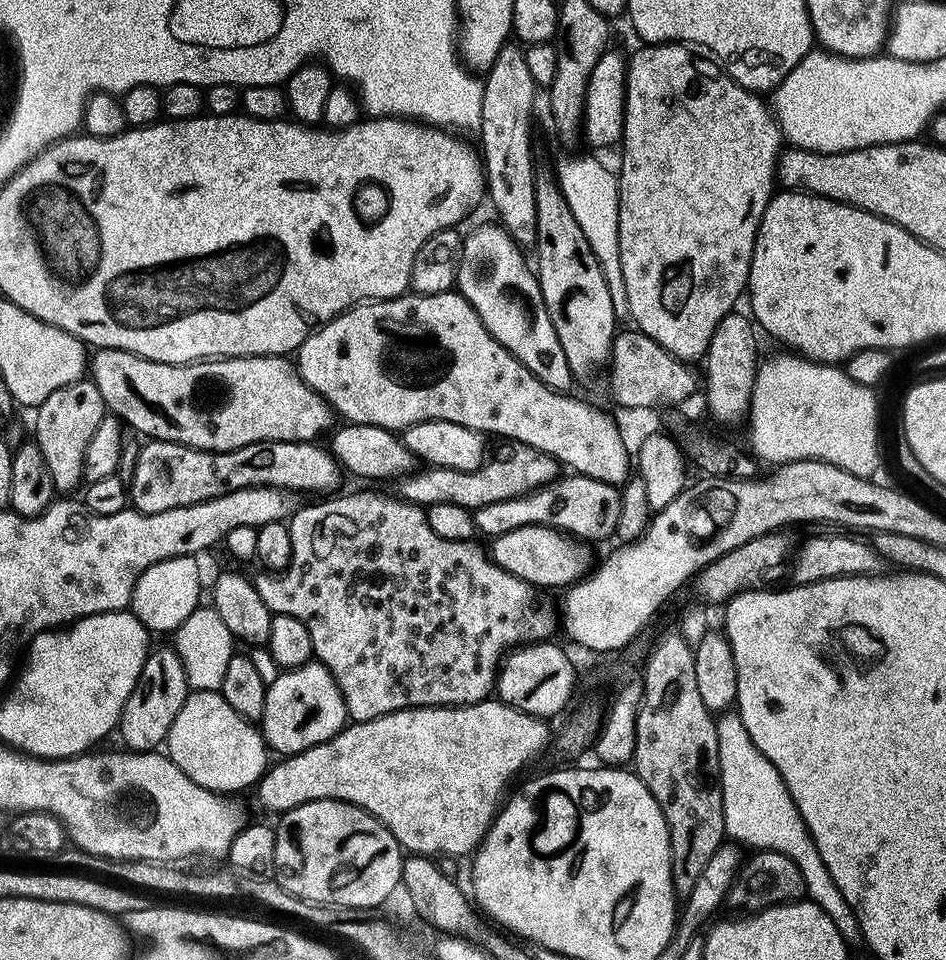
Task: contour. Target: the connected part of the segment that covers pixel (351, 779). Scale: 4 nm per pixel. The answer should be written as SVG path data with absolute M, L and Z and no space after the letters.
M498 698L480 700L476 704L458 704L447 708L403 708L397 712L391 712L385 716L379 716L373 720L361 720L349 723L334 738L330 738L325 744L310 746L306 750L297 752L294 756L286 756L276 761L269 767L268 771L260 777L255 785L256 800L268 812L283 814L295 807L302 806L311 800L334 799L344 800L346 803L356 804L359 808L364 808L376 820L380 820L389 828L391 834L400 843L405 853L418 856L439 858L438 856L464 856L475 853L476 849L484 840L489 828L492 827L493 820L496 819L509 791L508 783L527 766L531 760L536 760L544 752L544 747L549 747L550 732L543 719L539 716L531 716L522 710L518 710L509 704L503 704Z

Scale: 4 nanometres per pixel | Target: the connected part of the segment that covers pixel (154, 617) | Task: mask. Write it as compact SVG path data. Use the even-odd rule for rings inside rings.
M179 556L158 562L140 575L132 591L130 611L141 620L149 633L174 633L201 606L200 568L196 563L195 556Z

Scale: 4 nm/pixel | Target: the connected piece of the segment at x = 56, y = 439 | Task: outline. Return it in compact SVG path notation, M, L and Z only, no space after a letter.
M91 378L70 382L70 386L54 390L54 394L50 394L50 398L35 409L34 442L42 450L42 458L46 458L46 467L50 470L57 493L72 494L76 487L81 487L86 446L90 446L90 438L94 438L94 430L98 430L98 422L102 422L105 414L104 399Z

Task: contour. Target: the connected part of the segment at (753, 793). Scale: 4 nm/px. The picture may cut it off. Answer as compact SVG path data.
M728 714L724 718L724 721L721 719L717 723L716 733L727 839L745 849L748 847L748 850L786 854L786 858L793 860L798 870L802 870L807 899L814 901L827 914L830 922L838 926L845 941L852 942L852 939L860 936L854 910L850 910L846 898L842 898L842 890L834 886L834 878L830 878L830 870L826 870L826 862L822 862L818 846L814 846L808 827L798 814L798 806L794 806L790 790L786 790L786 782L782 782L782 774L778 774L778 770L758 751L754 742L750 742L750 734L746 734L746 726L742 726L739 715Z

